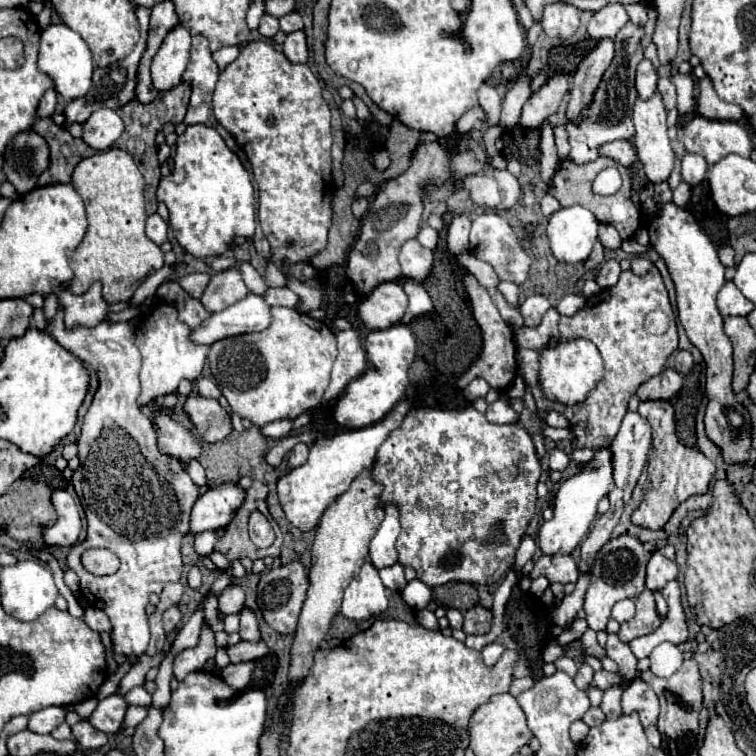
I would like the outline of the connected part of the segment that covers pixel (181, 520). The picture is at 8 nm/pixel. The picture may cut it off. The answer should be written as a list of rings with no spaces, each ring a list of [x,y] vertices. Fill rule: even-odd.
[[[60,308],[58,314],[46,324],[46,334],[50,334],[60,346],[70,350],[82,362],[92,366],[98,372],[100,388],[94,394],[92,406],[86,412],[82,434],[78,440],[78,458],[80,466],[74,470],[72,484],[80,498],[80,504],[86,512],[88,520],[88,536],[84,542],[76,544],[68,556],[66,564],[72,568],[80,578],[80,590],[84,596],[90,598],[90,606],[100,608],[108,614],[112,624],[112,642],[114,654],[134,654],[142,656],[148,648],[150,640],[150,626],[146,616],[146,606],[150,594],[160,594],[168,582],[178,582],[184,572],[180,540],[188,534],[188,520],[194,502],[198,500],[198,486],[190,480],[188,472],[184,472],[178,460],[172,460],[160,454],[156,446],[156,432],[152,428],[152,420],[142,414],[138,406],[140,394],[140,352],[136,348],[136,334],[130,322],[102,322],[94,328],[64,326],[64,310]],[[88,548],[108,548],[120,558],[120,568],[108,576],[92,576],[80,564],[80,554]]]

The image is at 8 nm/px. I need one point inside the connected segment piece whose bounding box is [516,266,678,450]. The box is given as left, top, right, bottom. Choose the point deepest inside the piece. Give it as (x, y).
(631, 356)

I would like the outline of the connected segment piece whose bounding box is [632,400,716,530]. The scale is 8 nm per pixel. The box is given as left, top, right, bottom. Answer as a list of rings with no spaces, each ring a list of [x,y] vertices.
[[[648,400],[640,402],[638,414],[644,416],[652,426],[652,444],[654,452],[648,460],[648,482],[646,482],[646,494],[642,504],[632,514],[632,524],[648,528],[648,530],[660,530],[672,512],[690,496],[694,494],[706,494],[710,478],[716,472],[716,466],[712,460],[702,456],[695,448],[682,446],[676,438],[676,424],[674,424],[674,408],[666,400]]]

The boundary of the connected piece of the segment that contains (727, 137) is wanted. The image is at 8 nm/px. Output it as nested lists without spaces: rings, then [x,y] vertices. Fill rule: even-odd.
[[[694,116],[684,126],[682,142],[688,152],[702,154],[708,164],[718,162],[726,154],[748,158],[752,152],[748,132],[738,122],[706,120],[704,116]]]

